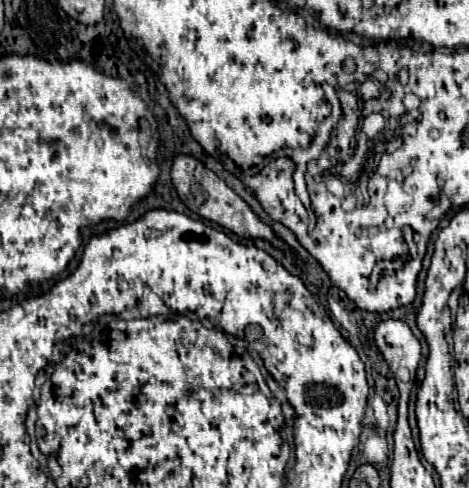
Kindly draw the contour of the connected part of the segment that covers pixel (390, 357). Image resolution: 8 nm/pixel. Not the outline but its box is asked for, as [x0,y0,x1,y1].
[374,319,422,371]

